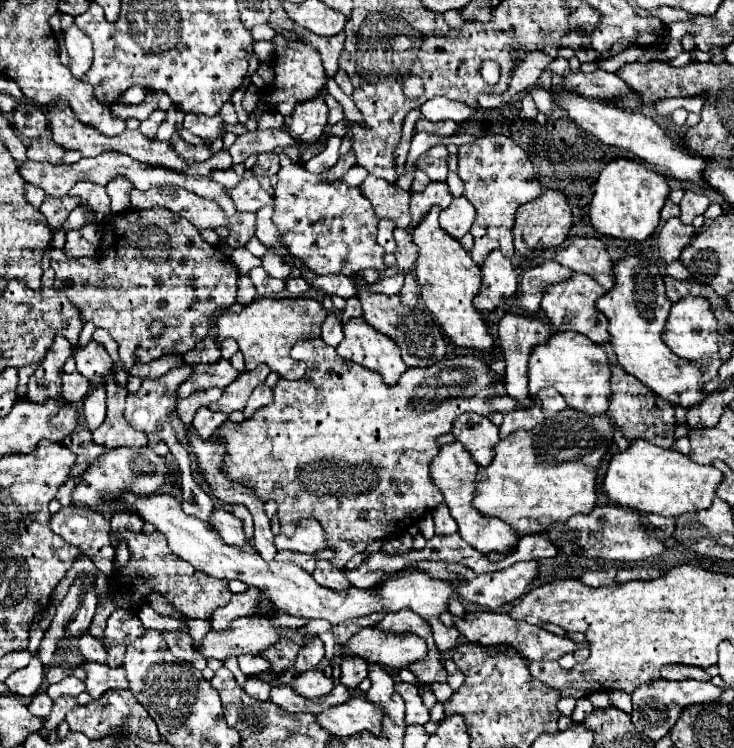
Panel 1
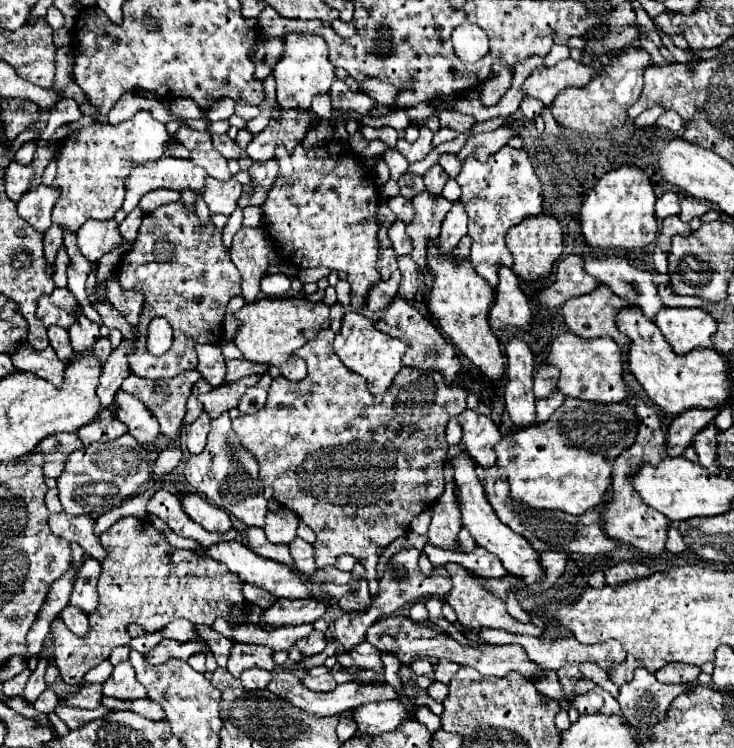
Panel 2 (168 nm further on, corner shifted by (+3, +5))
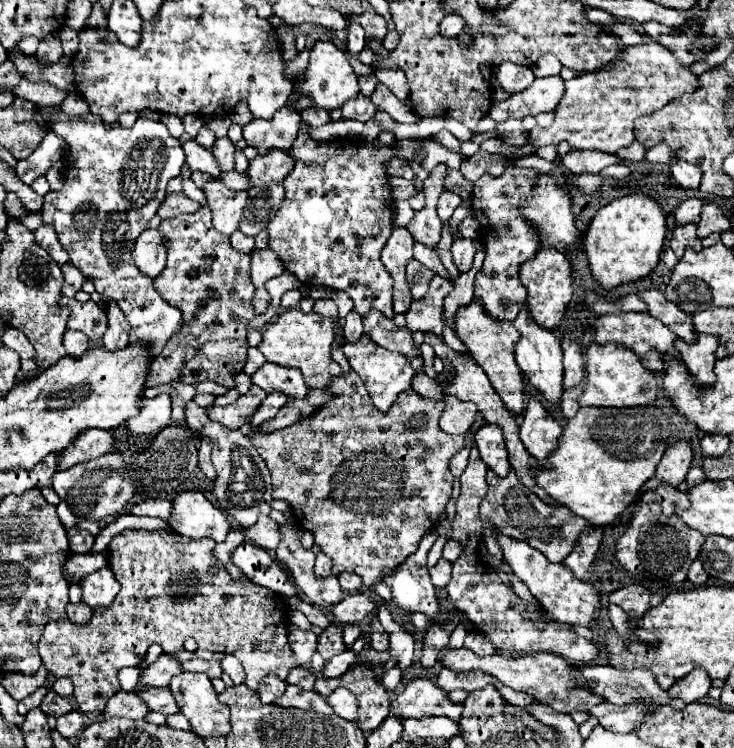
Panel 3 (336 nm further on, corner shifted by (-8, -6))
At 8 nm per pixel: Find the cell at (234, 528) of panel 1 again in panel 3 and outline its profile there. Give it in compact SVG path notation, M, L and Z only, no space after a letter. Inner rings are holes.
M184 491L174 499L174 513L168 523L180 535L188 535L190 539L210 537L216 543L222 543L230 531L230 523L222 511L198 491Z

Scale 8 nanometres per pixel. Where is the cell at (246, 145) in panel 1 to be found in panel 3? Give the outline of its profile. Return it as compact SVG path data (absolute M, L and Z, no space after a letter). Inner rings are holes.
M228 137L216 139L216 143L212 147L212 155L216 155L216 159L220 163L220 169L224 169L224 171L234 169L234 153L236 153L234 143Z

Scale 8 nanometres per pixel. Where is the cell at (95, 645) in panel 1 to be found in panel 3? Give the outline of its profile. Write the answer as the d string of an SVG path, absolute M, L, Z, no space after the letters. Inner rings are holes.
M68 603L66 611L68 611L68 619L70 619L74 625L78 625L78 627L86 627L86 625L90 623L92 609L90 609L88 605L84 605L84 603L76 603L76 605Z

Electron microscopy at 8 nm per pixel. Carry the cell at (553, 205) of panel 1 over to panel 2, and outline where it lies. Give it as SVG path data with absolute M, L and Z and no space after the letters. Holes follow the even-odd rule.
M539 214L539 216L529 216L525 218L521 224L513 226L507 234L507 248L513 254L513 272L525 280L525 282L537 282L543 280L545 276L549 276L549 272L553 270L555 260L563 254L563 234L561 234L561 224L557 222L557 218L547 216L547 214Z

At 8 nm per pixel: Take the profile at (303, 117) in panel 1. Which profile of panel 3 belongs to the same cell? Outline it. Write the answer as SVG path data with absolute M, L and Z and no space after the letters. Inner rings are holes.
M270 149L264 155L256 155L250 161L248 175L252 179L254 187L266 187L270 183L280 183L290 171L292 155L284 149Z

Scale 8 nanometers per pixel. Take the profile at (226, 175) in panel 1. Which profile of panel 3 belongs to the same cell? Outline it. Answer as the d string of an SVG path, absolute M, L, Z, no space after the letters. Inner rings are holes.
M194 139L182 143L182 147L184 147L184 153L186 153L186 163L188 163L188 167L190 167L192 171L208 173L208 175L212 175L214 179L220 181L222 169L218 167L214 155L212 155L208 149L204 149L202 145L198 145Z

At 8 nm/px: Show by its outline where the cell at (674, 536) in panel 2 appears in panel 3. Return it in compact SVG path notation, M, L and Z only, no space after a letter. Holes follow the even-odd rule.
M696 559L696 561L690 565L690 569L688 569L688 579L690 579L692 583L696 583L696 585L704 585L704 583L706 583L708 575L706 575L700 559Z

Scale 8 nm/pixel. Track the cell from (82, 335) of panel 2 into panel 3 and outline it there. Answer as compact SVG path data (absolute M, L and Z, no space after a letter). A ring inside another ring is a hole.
M60 297L60 305L70 309L68 317L68 329L72 331L82 331L90 341L100 341L108 329L108 317L106 311L96 305L94 301L80 303L76 299Z

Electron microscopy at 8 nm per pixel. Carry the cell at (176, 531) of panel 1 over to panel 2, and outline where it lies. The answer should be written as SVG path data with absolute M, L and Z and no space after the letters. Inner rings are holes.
M223 542L223 544L215 544L211 548L201 548L197 554L201 556L211 556L217 562L223 562L229 566L231 572L239 574L241 580L259 586L263 590L267 590L269 594L273 594L275 598L309 598L309 590L307 590L307 582L297 576L297 572L293 572L289 566L279 564L275 560L267 560L263 556L257 556L255 552L251 552L245 544L239 542Z

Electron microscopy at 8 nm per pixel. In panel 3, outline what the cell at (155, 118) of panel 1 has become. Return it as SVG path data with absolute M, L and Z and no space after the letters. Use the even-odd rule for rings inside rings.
M62 111L52 117L52 131L66 139L68 143L68 155L64 157L64 187L60 191L50 191L44 197L42 205L42 217L44 223L52 223L62 247L68 251L70 261L88 277L94 281L96 291L102 293L108 299L114 299L118 307L122 309L124 317L130 323L130 343L148 343L152 349L152 355L158 357L164 343L170 339L172 333L182 323L180 311L164 301L156 289L152 287L152 279L140 273L132 265L130 249L132 239L140 235L140 231L146 229L146 223L156 215L160 203L166 197L166 185L172 177L180 175L184 165L184 149L176 137L172 137L162 121L144 119L140 117L132 127L118 127L118 129L106 129L96 115L86 117L68 117ZM126 197L132 199L132 203L126 203Z

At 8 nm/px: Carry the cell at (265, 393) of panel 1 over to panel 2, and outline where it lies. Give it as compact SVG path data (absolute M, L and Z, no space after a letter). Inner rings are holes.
M265 374L253 388L249 388L249 392L245 392L245 396L239 400L239 406L237 408L243 414L257 412L265 404L265 400L267 400L267 390L269 390L271 382L273 382L271 374Z

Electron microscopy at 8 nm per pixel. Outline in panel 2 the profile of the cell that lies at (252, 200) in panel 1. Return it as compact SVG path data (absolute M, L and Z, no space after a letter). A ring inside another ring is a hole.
M211 176L205 178L205 190L203 190L203 200L209 206L211 214L223 214L223 216L231 216L235 210L235 202L241 196L241 184L237 180L215 180Z

